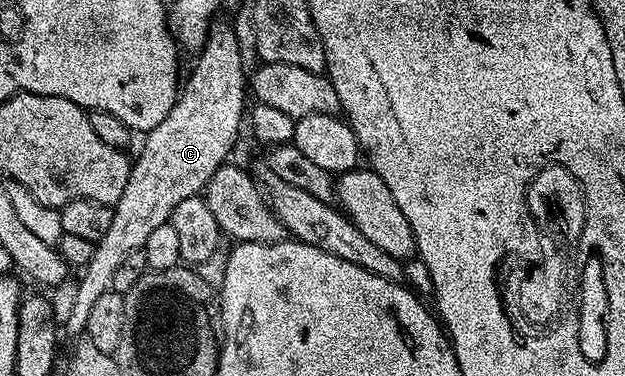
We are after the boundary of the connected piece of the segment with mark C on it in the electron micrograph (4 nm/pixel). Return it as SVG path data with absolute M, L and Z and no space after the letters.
M215 24L206 34L206 45L197 54L198 62L190 73L190 78L185 78L181 86L181 96L178 102L168 111L164 123L157 125L155 129L145 134L146 142L138 153L138 158L133 158L128 183L124 183L124 195L112 206L108 231L94 246L92 259L81 270L82 277L77 278L76 303L68 319L64 323L64 329L70 339L85 334L88 314L92 311L92 303L100 299L102 293L111 292L110 284L116 267L132 251L142 249L144 243L148 243L148 235L156 231L156 227L167 224L180 203L189 197L197 197L205 190L206 184L214 178L214 173L221 165L227 164L230 152L238 141L238 132L244 129L244 114L247 112L245 97L248 97L248 69L242 66L242 49L238 46L238 37L226 25Z

